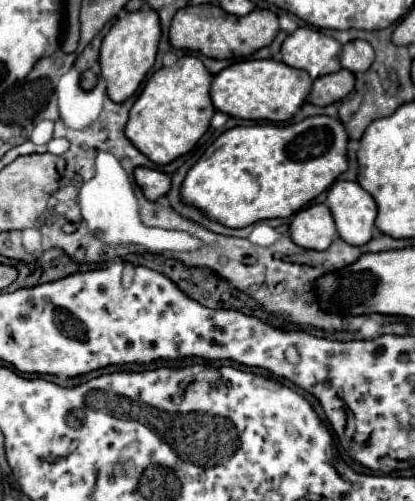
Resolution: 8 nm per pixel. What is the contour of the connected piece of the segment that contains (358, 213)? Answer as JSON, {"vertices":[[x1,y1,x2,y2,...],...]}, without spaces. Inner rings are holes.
{"vertices":[[334,181,326,191,326,203,334,215,338,235,352,245,364,245,372,239,376,201,356,181]]}

